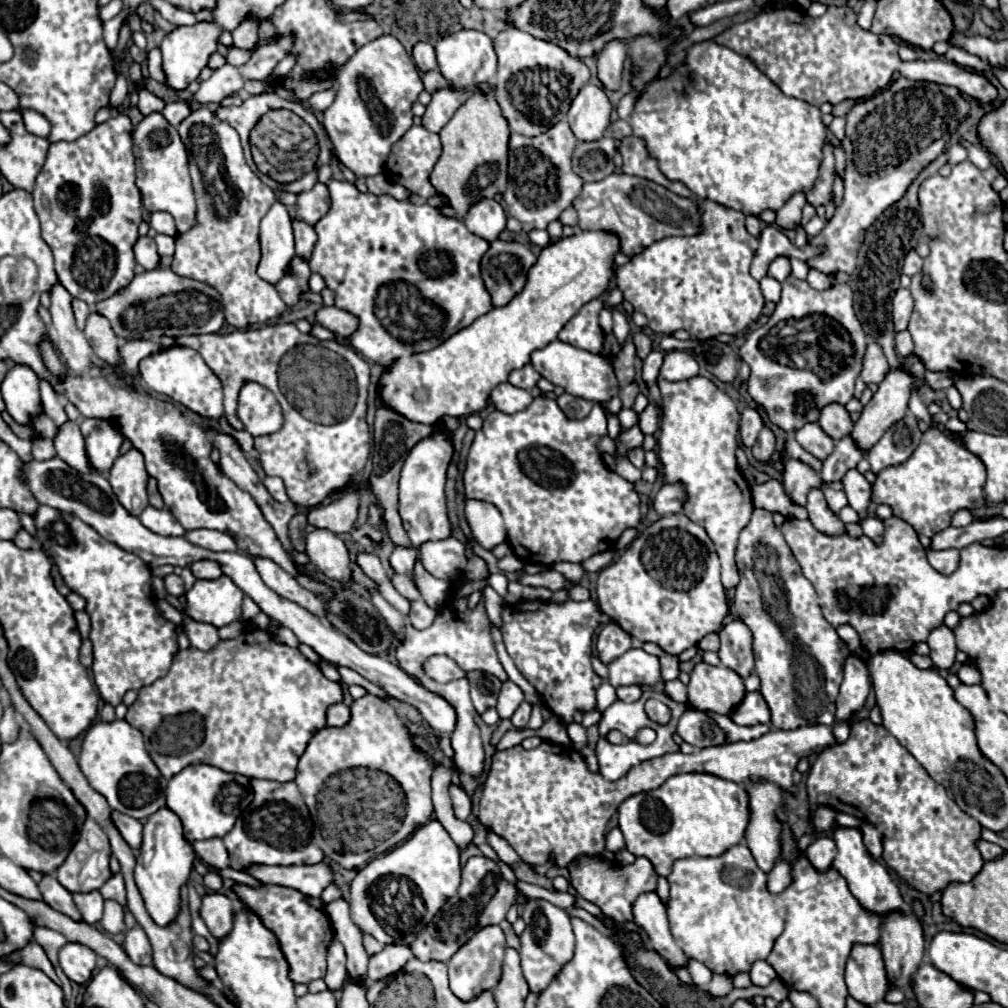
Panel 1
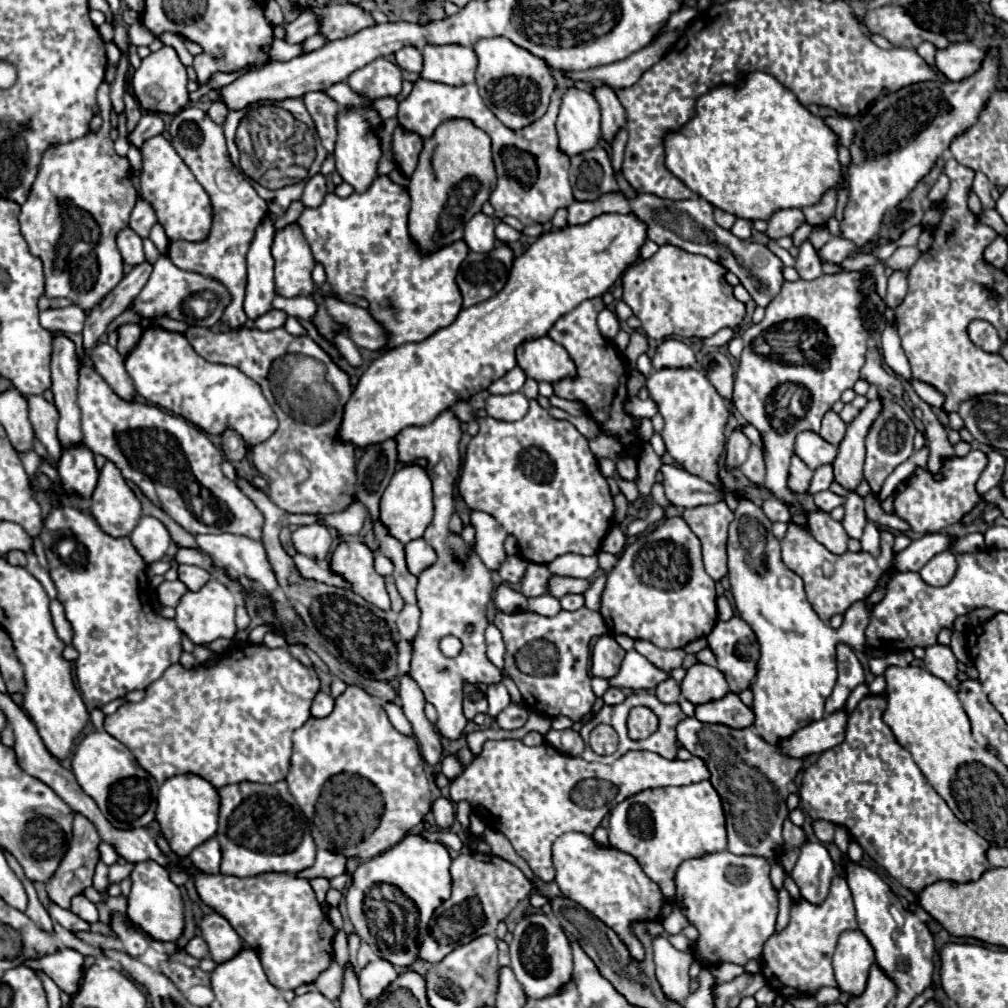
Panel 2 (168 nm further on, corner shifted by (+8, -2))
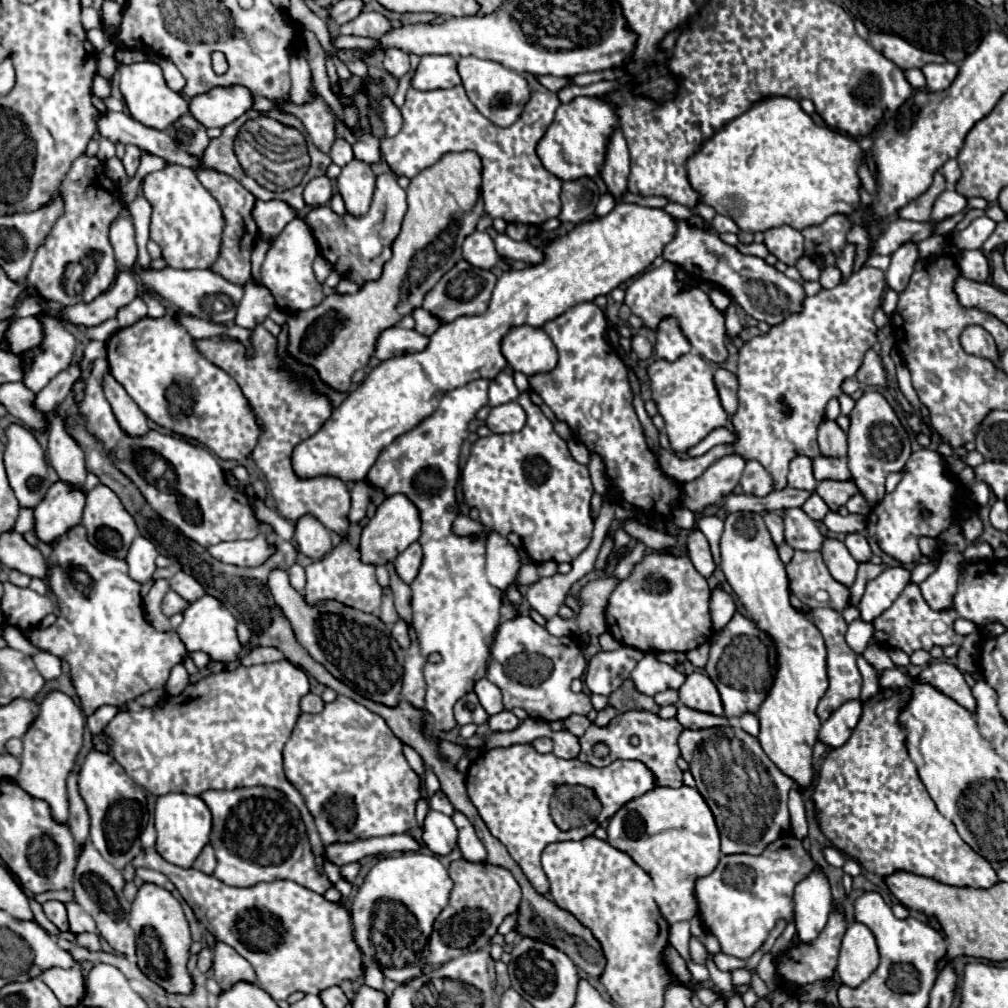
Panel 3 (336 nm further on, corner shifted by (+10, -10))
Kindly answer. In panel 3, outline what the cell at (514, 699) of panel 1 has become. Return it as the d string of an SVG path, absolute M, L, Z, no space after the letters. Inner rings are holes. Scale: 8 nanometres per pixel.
M480 679L480 681L476 683L474 691L476 691L478 699L480 699L480 705L484 707L484 711L486 711L488 715L496 715L496 713L504 711L502 693L500 693L500 689L498 689L494 683L490 683L488 679Z

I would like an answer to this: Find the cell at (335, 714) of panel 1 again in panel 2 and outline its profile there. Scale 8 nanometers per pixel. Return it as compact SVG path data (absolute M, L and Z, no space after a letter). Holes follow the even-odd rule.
M318 691L314 701L312 701L312 715L314 717L324 717L324 715L328 715L332 711L332 707L334 707L334 699L328 693Z

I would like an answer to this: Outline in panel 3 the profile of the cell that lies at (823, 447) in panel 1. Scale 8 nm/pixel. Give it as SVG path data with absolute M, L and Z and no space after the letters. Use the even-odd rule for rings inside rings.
M818 455L812 459L812 469L814 469L814 477L818 483L824 479L840 479L840 481L850 479L846 457L830 459L826 455Z

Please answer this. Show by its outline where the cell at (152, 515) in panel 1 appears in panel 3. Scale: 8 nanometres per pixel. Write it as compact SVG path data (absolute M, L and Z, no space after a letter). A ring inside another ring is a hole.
M138 535L132 545L130 545L130 551L126 555L126 563L130 567L130 577L138 583L146 583L152 573L156 571L156 557L158 557L158 551L156 547L142 535Z

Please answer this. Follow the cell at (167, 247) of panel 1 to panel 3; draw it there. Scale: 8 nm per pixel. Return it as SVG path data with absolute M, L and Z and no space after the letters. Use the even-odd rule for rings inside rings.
M72 363L66 371L58 373L38 395L36 395L36 407L44 413L50 413L56 409L72 391L72 385L80 379L82 369L80 363Z

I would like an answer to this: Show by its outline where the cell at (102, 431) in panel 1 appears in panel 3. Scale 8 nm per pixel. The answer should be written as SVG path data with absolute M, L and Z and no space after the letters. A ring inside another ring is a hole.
M56 481L44 501L34 509L34 531L38 539L52 543L82 519L86 493L66 481Z

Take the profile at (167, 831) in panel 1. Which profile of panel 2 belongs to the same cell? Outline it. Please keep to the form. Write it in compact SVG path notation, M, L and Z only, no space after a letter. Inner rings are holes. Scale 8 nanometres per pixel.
M154 861L136 863L132 875L132 891L128 895L128 917L156 941L178 941L184 931L184 903L180 889L170 881L168 871Z

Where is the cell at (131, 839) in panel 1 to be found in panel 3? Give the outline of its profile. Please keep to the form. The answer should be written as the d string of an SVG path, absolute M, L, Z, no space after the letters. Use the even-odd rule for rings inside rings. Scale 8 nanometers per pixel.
M142 849L140 855L132 859L134 867L148 867L154 871L164 873L178 889L178 893L186 899L186 903L192 907L196 919L212 933L216 939L228 943L234 947L244 959L250 961L250 965L256 971L258 985L274 999L288 999L292 993L312 993L318 995L326 987L340 985L342 979L356 979L362 975L362 961L360 961L360 949L352 937L352 923L348 911L340 903L330 903L322 895L294 883L294 881L272 881L272 883L258 883L254 887L238 889L224 885L214 875L206 875L194 867L178 867L168 861L164 861L156 851Z

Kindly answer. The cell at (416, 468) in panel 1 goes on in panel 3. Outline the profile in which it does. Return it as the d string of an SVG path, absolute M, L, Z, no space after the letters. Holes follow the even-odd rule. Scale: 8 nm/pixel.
M396 493L386 497L384 503L378 505L376 515L362 529L362 539L360 539L362 561L370 565L384 565L388 561L394 561L396 555L400 555L406 547L410 547L410 543L418 541L420 527L422 527L422 521L418 515L418 507L414 507L414 503L410 503L406 495Z

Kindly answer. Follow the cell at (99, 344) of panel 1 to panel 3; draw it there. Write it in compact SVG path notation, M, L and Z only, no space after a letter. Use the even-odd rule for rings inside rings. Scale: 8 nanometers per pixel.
M110 371L104 375L102 387L104 387L104 395L106 395L108 403L112 405L112 411L116 415L120 427L128 435L144 435L148 431L148 417L140 411L140 407L134 403L134 399L130 399L126 389L110 375Z

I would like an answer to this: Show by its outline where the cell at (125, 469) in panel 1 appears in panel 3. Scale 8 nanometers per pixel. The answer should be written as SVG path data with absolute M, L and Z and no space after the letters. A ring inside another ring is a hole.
M102 483L96 485L92 491L88 491L88 495L86 495L82 525L88 531L90 543L114 557L126 557L126 551L128 551L132 539L138 535L134 517L122 507L122 501L118 499L118 495L114 495L114 491L110 491L110 487L106 487Z

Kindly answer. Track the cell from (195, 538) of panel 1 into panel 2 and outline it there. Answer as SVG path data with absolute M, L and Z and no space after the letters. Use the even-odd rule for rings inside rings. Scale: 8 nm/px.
M232 533L196 535L196 541L198 547L206 551L210 557L214 557L216 563L236 571L238 575L258 581L268 593L276 589L278 583L270 569L262 541L244 535L232 535Z

